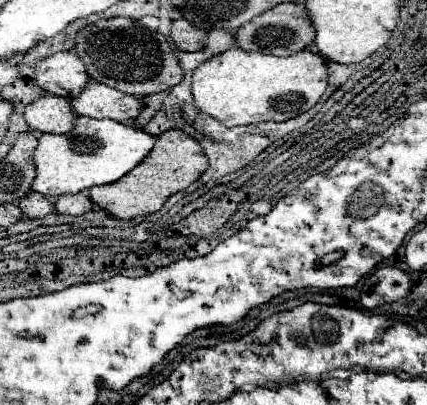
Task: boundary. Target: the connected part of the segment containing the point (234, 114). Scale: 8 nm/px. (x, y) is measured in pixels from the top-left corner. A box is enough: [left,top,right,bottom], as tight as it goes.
[192,48,328,126]

